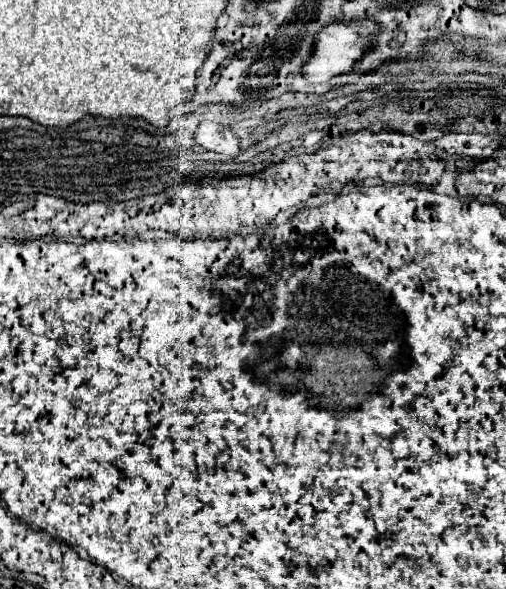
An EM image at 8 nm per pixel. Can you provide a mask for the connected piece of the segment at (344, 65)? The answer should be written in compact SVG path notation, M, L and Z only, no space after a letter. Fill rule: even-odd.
M371 17L367 19L351 19L351 21L331 21L325 25L311 43L309 59L301 65L301 75L307 83L327 83L335 75L353 73L355 65L371 51L377 49L377 35L381 33L381 25L375 23Z

